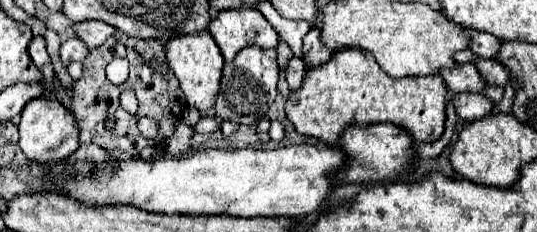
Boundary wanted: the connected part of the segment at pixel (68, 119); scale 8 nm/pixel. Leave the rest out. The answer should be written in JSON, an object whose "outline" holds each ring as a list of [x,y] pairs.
{"outline":[[[44,95],[40,99],[30,101],[22,109],[22,119],[20,119],[18,129],[20,129],[18,145],[28,161],[36,161],[36,163],[64,161],[80,145],[78,143],[78,119],[74,119],[74,115],[66,107],[62,107],[58,99],[54,99],[54,95]]]}

